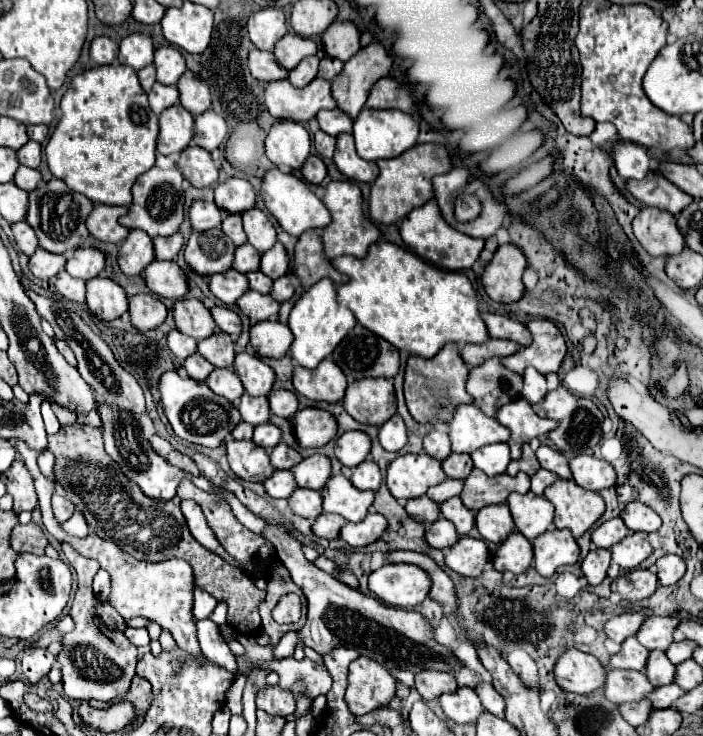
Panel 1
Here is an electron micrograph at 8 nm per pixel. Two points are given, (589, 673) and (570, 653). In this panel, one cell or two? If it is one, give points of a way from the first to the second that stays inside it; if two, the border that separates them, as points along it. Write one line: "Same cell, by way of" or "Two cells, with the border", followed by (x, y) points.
Same cell, by way of (580, 663)

